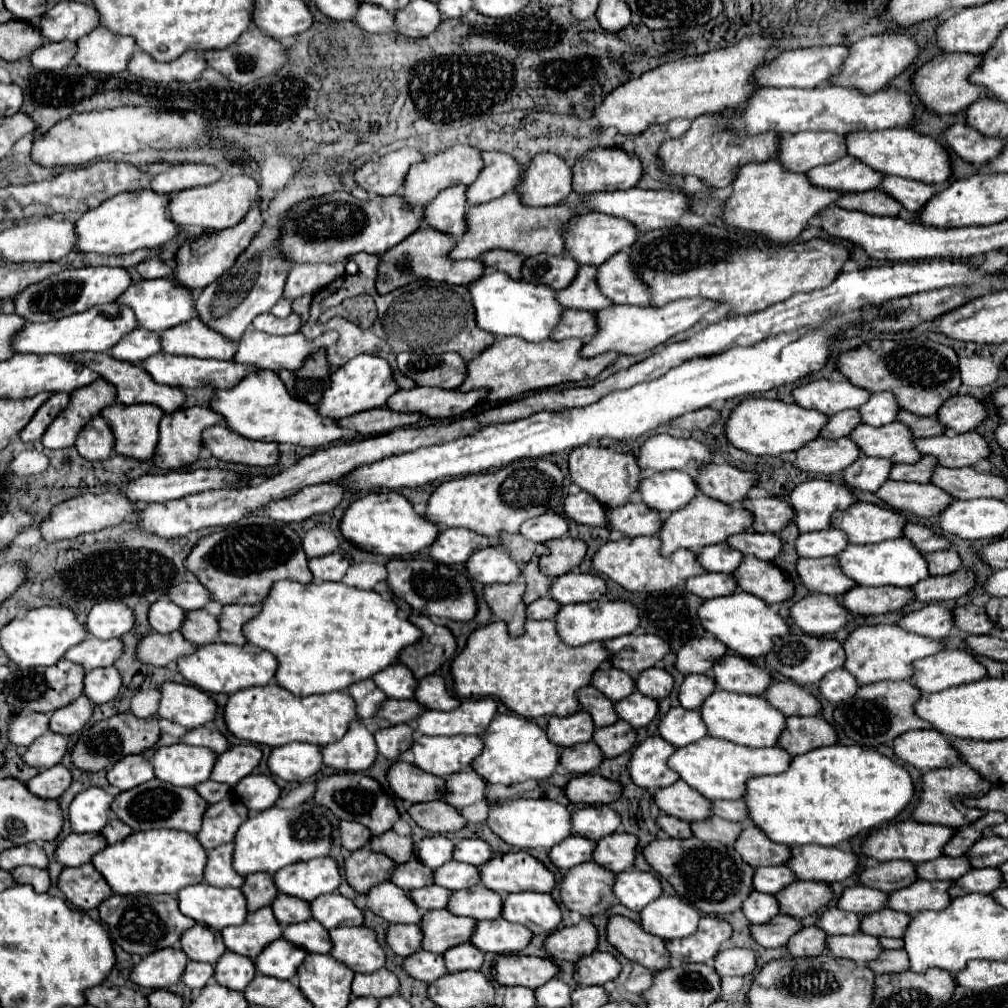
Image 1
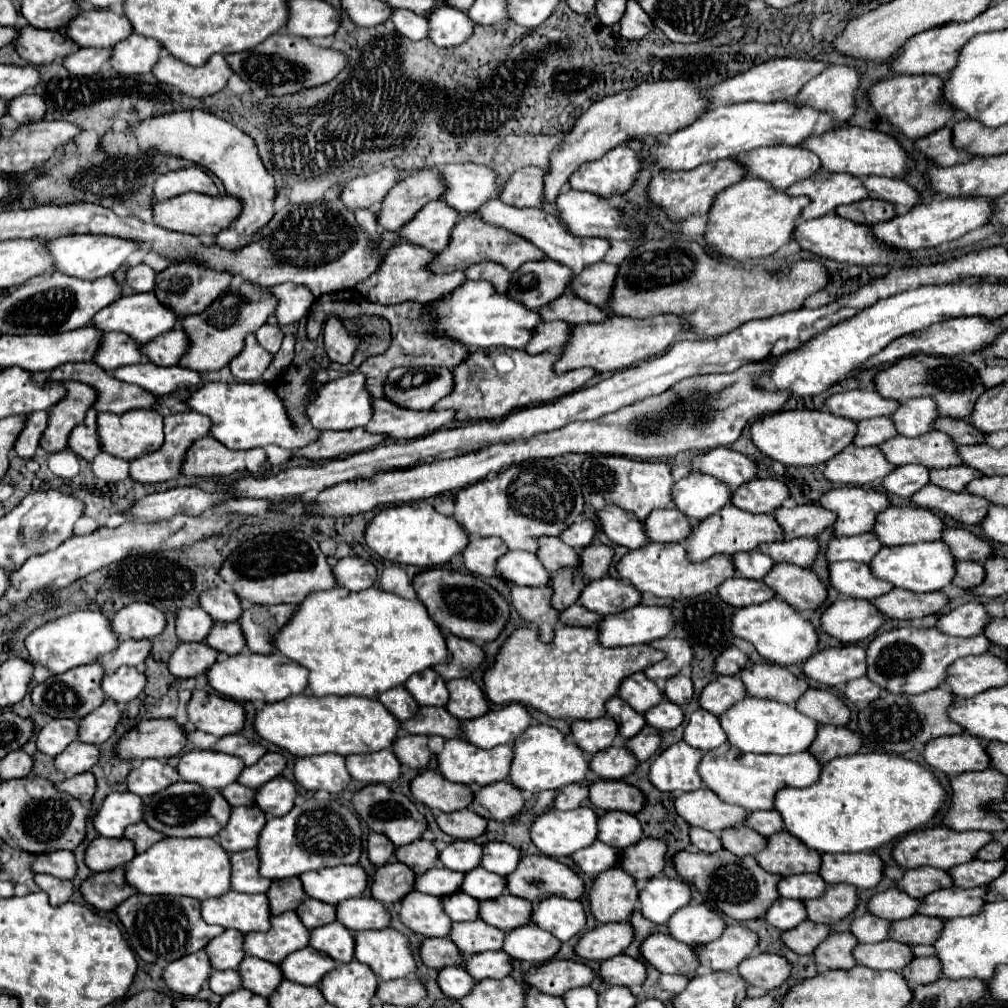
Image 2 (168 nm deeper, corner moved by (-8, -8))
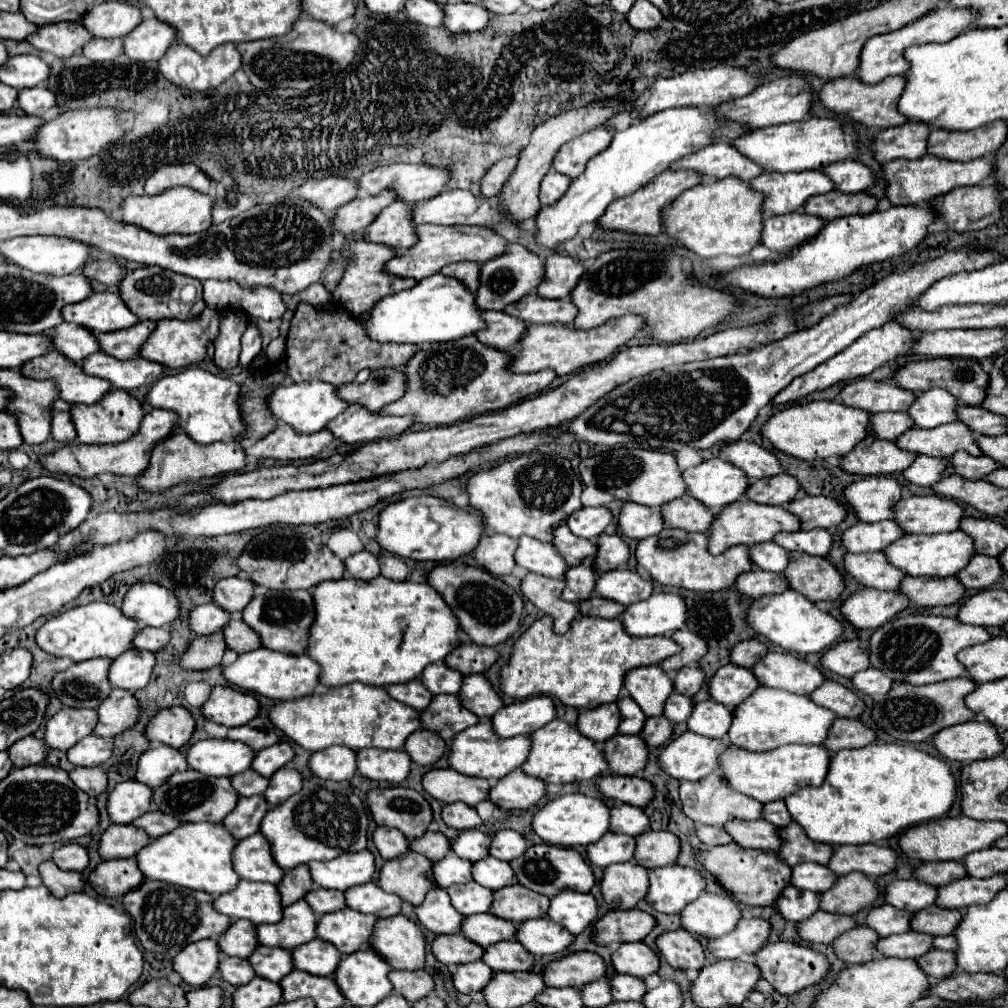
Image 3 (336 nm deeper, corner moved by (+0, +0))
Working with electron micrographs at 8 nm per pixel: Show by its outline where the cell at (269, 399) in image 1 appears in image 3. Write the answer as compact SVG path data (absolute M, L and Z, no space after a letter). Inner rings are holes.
M190 367L178 375L162 377L146 395L146 403L172 409L180 415L180 427L198 443L216 443L242 437L246 431L240 409L240 385L228 377L212 375L200 367Z

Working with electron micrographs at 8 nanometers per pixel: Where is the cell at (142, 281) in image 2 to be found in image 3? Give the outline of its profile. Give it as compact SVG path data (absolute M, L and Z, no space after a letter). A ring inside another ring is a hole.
M108 259L108 261L90 261L84 265L82 273L88 277L88 279L96 279L104 285L110 285L110 287L118 287L120 285L120 279L126 277L126 269L116 263L116 259Z

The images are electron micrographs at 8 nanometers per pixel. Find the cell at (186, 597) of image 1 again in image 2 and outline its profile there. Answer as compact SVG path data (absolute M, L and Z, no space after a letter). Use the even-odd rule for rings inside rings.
M218 587L202 593L200 607L206 609L216 621L238 621L242 615L242 601L230 587Z

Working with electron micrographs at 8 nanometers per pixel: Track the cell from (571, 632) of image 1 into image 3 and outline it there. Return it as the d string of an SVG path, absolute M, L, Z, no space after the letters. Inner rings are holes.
M654 593L646 601L626 607L620 617L624 629L632 637L670 635L686 621L686 605L678 595Z

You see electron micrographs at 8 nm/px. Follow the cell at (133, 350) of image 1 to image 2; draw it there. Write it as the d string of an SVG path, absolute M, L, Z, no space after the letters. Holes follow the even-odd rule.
M104 333L94 355L94 363L104 371L112 371L122 365L134 365L140 361L140 345L134 345L134 341L130 341L130 337L122 337L122 333Z

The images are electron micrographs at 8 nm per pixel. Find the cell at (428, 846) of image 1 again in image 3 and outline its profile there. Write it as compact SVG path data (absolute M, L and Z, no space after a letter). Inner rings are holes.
M478 829L472 831L462 831L456 841L452 841L452 851L468 861L480 861L488 857L488 847L490 847L490 837L484 835Z

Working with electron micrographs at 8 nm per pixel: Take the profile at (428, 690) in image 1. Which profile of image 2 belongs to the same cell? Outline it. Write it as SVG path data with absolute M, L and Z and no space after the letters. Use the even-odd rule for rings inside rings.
M472 679L448 681L450 701L446 709L458 719L474 719L486 715L492 707L486 701L484 691Z

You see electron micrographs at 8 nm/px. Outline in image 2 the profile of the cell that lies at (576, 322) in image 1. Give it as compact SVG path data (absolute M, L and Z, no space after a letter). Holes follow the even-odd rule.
M550 321L550 323L536 325L532 339L528 341L524 351L530 355L556 351L556 347L562 345L562 341L566 341L566 329L570 329L570 325L566 325L564 321Z

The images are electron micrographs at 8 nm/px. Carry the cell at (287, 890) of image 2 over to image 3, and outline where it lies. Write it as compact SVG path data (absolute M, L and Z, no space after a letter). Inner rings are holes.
M298 865L298 867L286 871L282 881L276 887L278 887L278 893L282 897L282 907L288 907L294 901L302 899L314 887L314 883L312 883L312 877L308 873L308 867Z

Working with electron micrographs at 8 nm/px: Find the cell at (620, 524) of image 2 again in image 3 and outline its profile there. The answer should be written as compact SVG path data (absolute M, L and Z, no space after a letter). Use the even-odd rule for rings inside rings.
M624 503L618 515L618 529L624 537L630 539L644 539L658 535L664 527L660 517L660 509L644 507L638 503Z

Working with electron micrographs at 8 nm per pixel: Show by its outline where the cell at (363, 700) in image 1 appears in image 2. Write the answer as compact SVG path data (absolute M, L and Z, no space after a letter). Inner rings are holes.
M404 687L388 689L378 699L390 709L390 713L394 713L394 717L400 717L400 721L408 721L420 709L420 705L416 703L416 699Z

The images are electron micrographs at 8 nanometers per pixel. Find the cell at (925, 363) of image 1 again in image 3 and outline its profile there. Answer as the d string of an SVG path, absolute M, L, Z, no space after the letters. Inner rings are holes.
M948 357L948 359L920 359L920 361L910 361L904 367L900 367L894 375L892 381L902 387L908 389L912 393L922 393L926 389L932 387L942 387L948 393L952 393L954 397L958 397L960 403L964 405L980 405L984 401L986 395L986 383L988 383L988 375L982 371L980 363L976 359L960 359L960 357Z

